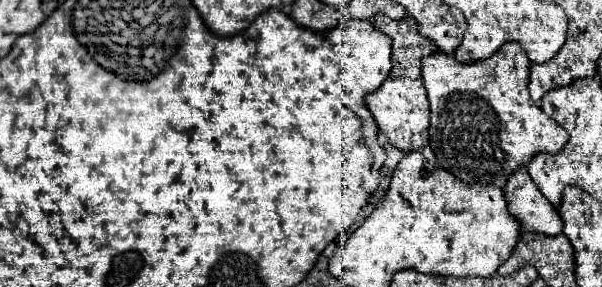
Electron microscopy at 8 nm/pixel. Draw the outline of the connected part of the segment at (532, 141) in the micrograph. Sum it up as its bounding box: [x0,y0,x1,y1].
[421,43,567,187]

